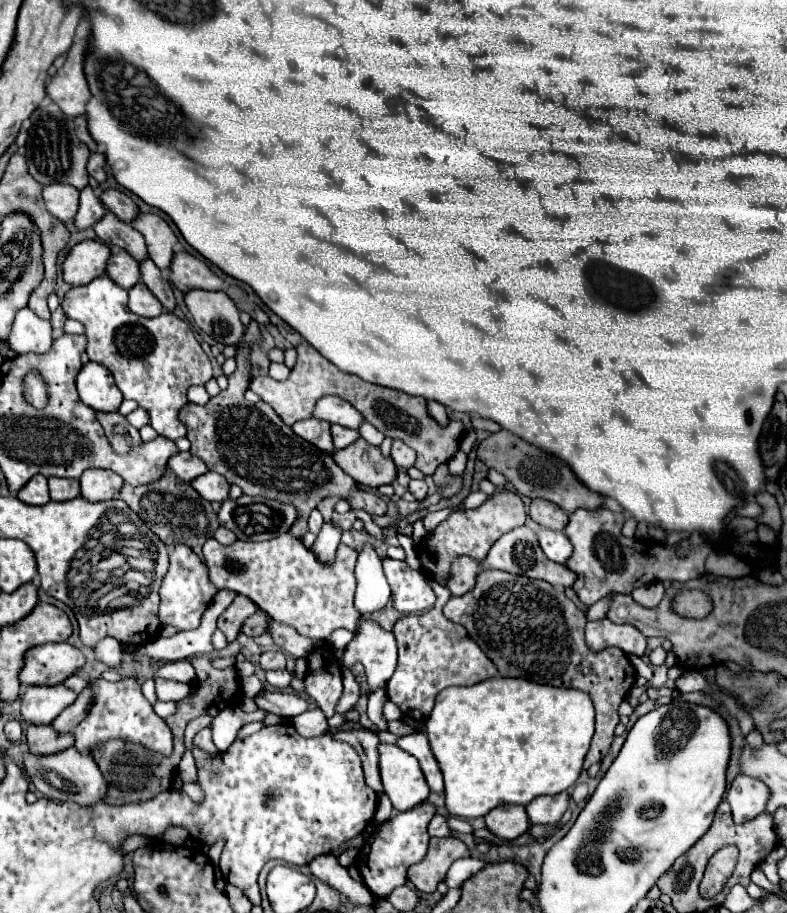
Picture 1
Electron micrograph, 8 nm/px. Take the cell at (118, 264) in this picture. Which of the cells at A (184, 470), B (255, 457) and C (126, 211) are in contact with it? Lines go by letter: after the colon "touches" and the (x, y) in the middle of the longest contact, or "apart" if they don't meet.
A: apart
B: apart
C: apart

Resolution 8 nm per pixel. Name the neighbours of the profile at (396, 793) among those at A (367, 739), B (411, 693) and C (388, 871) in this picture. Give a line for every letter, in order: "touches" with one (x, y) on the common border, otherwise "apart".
A: touches (379, 768)
B: apart
C: touches (411, 808)

